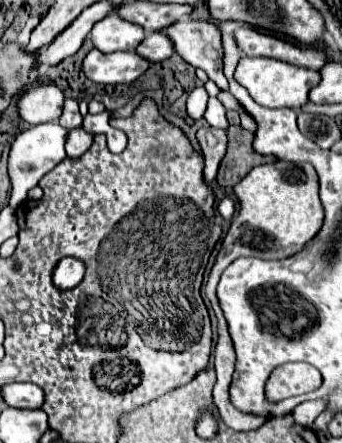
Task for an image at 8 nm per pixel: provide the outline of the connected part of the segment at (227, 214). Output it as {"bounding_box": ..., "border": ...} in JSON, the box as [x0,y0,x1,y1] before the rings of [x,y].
{"bounding_box":[217,197,235,220],"border":[[[226,197],[223,200],[219,201],[217,206],[218,213],[226,220],[231,220],[235,211],[234,200]]]}

